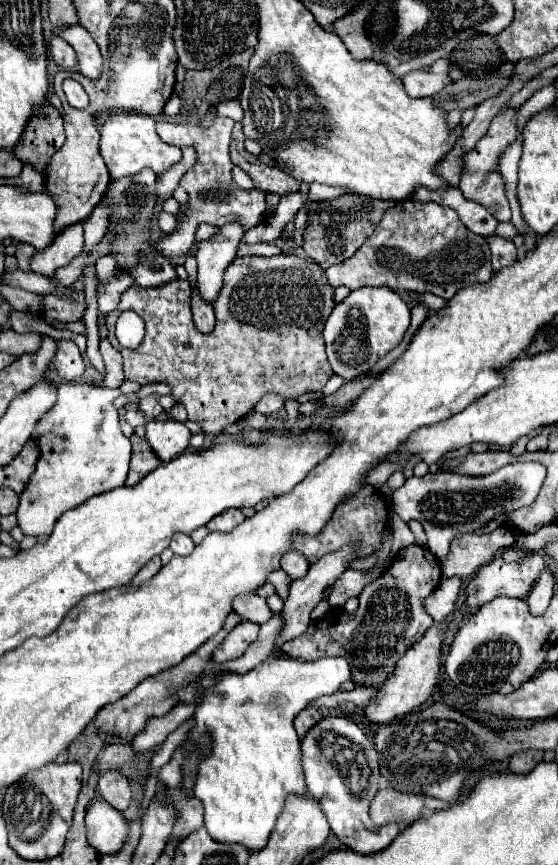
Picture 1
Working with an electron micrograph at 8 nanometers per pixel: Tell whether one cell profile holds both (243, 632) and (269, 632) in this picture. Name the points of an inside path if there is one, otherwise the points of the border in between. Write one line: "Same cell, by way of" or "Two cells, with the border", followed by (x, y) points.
Two cells, with the border (211, 664), (224, 664), (241, 658), (247, 651), (247, 648), (252, 643), (255, 643), (255, 640), (258, 638), (260, 625)

